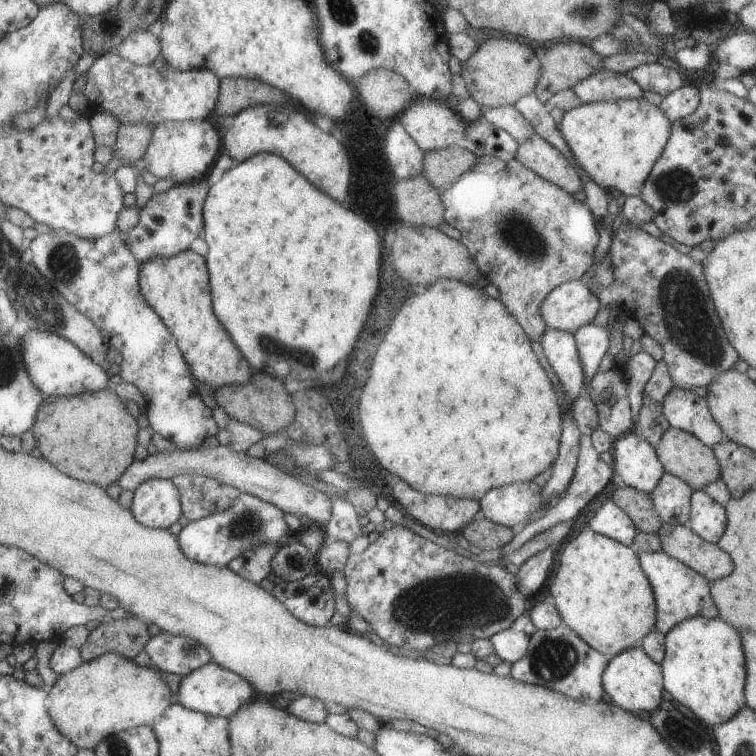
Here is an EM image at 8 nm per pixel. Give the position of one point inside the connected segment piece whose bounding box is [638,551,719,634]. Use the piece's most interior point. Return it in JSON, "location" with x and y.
{"location":[681,593]}

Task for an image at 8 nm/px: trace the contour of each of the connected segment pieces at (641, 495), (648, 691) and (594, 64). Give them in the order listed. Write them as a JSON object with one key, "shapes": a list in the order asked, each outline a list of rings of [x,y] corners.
{"shapes":[[[[627,486],[613,494],[613,501],[630,515],[639,531],[646,534],[657,533],[664,523],[651,495],[644,491]]],[[[642,647],[613,656],[603,672],[603,689],[610,694],[614,704],[634,714],[656,710],[662,704],[664,688],[662,665],[655,663]]],[[[562,40],[547,45],[547,53],[541,60],[541,75],[534,94],[546,104],[557,92],[572,89],[575,84],[604,69],[604,59],[588,43],[578,40]]]]}

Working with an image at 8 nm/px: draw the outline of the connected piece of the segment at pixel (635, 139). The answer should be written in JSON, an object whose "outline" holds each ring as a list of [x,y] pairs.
{"outline":[[[646,99],[582,103],[563,114],[562,136],[578,166],[612,194],[638,197],[672,132],[670,119]]]}

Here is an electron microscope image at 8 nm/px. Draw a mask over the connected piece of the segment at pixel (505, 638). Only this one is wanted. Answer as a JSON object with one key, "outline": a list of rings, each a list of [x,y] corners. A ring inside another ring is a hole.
{"outline":[[[510,628],[497,632],[489,639],[495,648],[495,653],[502,661],[510,662],[510,664],[526,656],[529,651],[530,636],[516,629]]]}

